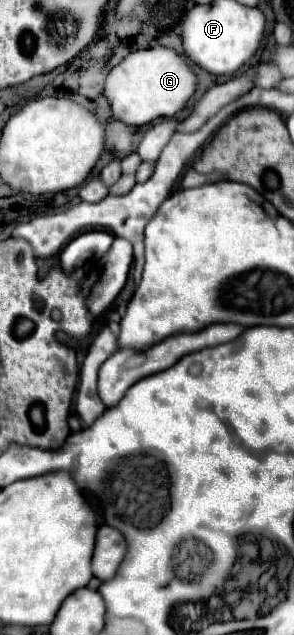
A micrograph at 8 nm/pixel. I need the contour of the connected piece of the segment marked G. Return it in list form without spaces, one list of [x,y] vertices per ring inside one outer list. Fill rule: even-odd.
[[[165,46],[131,52],[109,72],[105,82],[105,96],[111,104],[113,118],[131,126],[143,126],[157,118],[173,118],[187,106],[195,90],[197,74],[189,66],[187,58]]]

